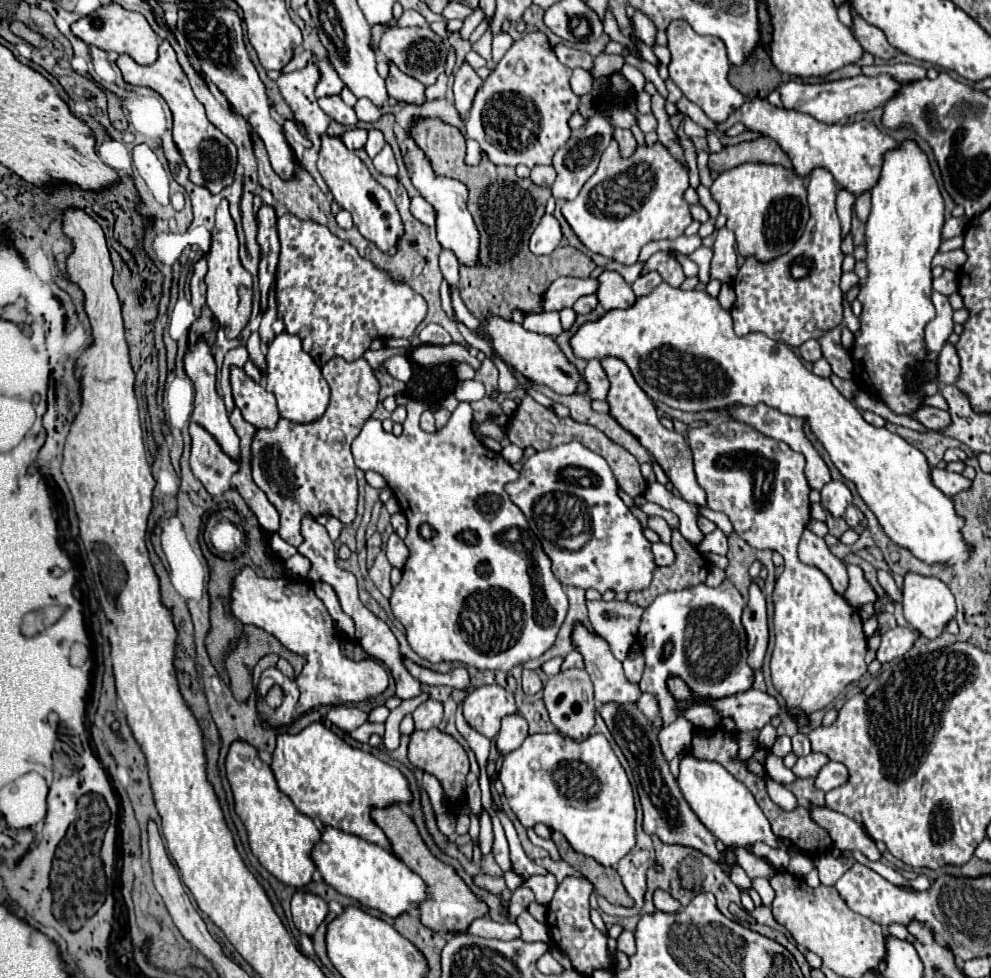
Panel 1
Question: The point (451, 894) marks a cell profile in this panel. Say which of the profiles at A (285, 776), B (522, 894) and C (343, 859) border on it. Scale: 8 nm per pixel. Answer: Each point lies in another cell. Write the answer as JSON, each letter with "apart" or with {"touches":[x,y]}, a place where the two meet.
{"A":{"touches":[379,826]},"B":"apart","C":{"touches":[417,874]}}

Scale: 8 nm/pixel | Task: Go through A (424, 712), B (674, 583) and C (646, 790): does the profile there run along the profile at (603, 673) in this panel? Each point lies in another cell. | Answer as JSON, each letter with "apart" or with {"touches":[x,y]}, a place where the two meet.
{"A":"apart","B":"apart","C":{"touches":[617,703]}}

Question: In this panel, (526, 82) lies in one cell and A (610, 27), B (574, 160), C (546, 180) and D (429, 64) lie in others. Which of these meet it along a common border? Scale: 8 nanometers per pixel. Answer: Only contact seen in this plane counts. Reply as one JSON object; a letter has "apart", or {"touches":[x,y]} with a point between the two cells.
{"A":"apart","B":{"touches":[560,148]},"C":{"touches":[542,164]},"D":"apart"}

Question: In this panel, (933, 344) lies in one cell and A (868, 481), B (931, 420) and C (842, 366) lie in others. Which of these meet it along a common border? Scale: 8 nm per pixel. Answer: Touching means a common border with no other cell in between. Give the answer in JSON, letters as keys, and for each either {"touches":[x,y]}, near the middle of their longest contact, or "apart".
{"A":"apart","B":"apart","C":"apart"}

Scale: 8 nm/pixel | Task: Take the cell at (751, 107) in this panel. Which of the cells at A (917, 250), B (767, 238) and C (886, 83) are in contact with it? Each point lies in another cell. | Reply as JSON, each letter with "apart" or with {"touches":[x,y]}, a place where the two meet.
{"A":{"touches":[882,166]},"B":{"touches":[798,174]},"C":{"touches":[815,118]}}

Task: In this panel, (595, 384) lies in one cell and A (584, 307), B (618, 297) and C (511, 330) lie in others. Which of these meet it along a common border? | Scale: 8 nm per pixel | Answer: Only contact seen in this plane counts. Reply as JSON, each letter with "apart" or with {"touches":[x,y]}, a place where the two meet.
{"A":"apart","B":"apart","C":{"touches":[587,383]}}

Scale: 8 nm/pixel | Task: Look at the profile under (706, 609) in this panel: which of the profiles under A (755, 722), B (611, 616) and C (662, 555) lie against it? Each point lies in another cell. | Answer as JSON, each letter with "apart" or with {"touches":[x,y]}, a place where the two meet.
{"A":{"touches":[733,695]},"B":{"touches":[639,624]},"C":"apart"}

